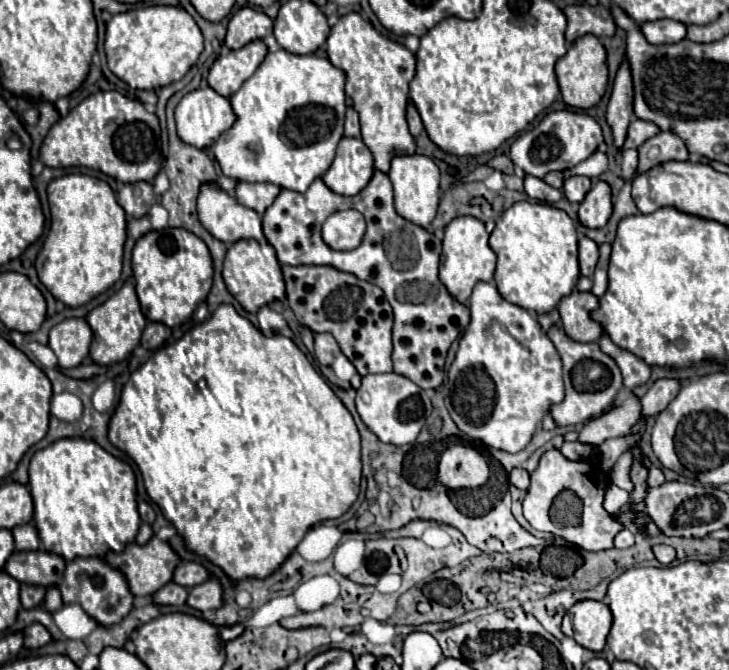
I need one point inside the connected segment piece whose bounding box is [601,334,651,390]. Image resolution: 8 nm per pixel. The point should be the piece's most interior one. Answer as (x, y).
(635, 372)

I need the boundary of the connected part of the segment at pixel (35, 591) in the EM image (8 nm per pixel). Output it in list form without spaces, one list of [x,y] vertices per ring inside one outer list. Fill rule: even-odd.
[[[21,584],[21,604],[25,610],[37,608],[45,600],[45,588],[43,586],[31,586],[31,584]]]

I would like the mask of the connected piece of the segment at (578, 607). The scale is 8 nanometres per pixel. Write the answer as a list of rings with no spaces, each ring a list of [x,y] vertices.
[[[583,600],[571,606],[563,618],[563,634],[587,650],[601,652],[611,630],[611,610],[605,602]]]

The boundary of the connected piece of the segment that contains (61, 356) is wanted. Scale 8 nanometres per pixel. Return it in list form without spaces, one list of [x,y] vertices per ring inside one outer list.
[[[83,318],[59,322],[49,332],[49,348],[55,352],[61,368],[75,368],[89,354],[93,332]]]

